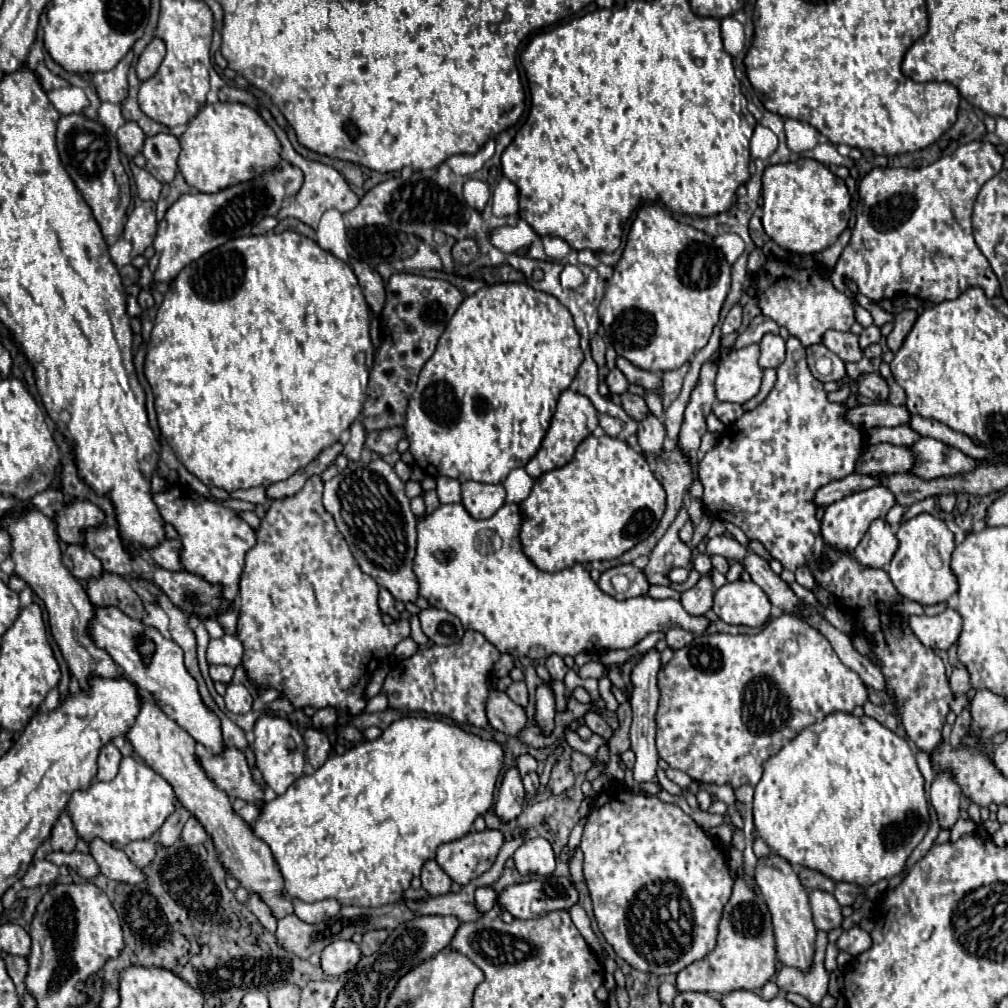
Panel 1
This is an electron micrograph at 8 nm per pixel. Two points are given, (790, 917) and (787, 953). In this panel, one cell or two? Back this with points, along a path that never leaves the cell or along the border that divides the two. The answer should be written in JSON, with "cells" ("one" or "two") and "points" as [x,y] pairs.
{"cells":"one","points":[[792,930]]}

